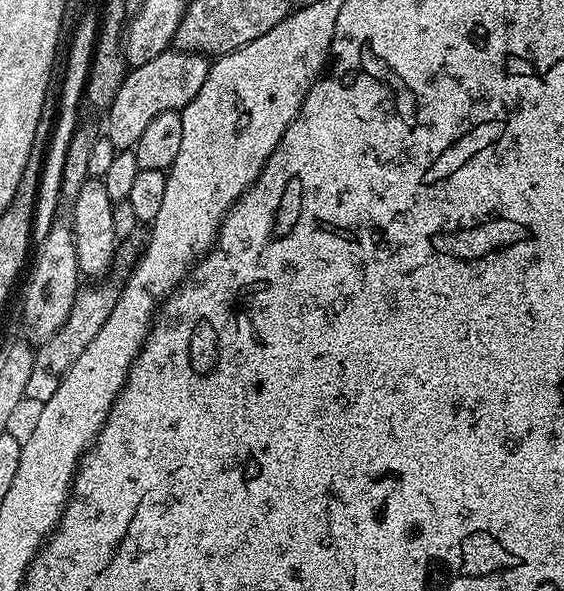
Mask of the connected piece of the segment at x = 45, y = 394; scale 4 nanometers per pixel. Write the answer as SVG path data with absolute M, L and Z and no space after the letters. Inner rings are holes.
M95 290L92 294L80 292L76 295L65 324L34 353L35 367L29 376L29 384L25 384L25 398L28 403L42 404L53 397L53 392L57 392L59 382L68 368L77 360L77 356L81 356L81 352L85 352L85 348L89 348L89 340L93 340L93 336L101 332L101 324L109 320L114 307L115 298L111 296L107 298L103 290Z

